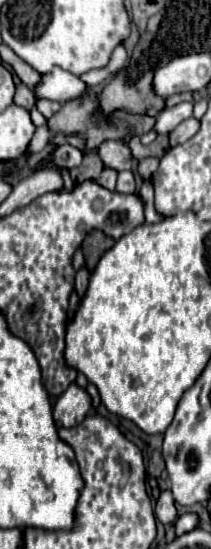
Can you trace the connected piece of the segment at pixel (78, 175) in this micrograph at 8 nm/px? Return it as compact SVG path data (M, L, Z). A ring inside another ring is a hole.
M85 153L83 163L77 169L71 169L71 177L75 183L83 181L83 179L97 179L99 173L103 171L103 161L99 159L97 153Z

